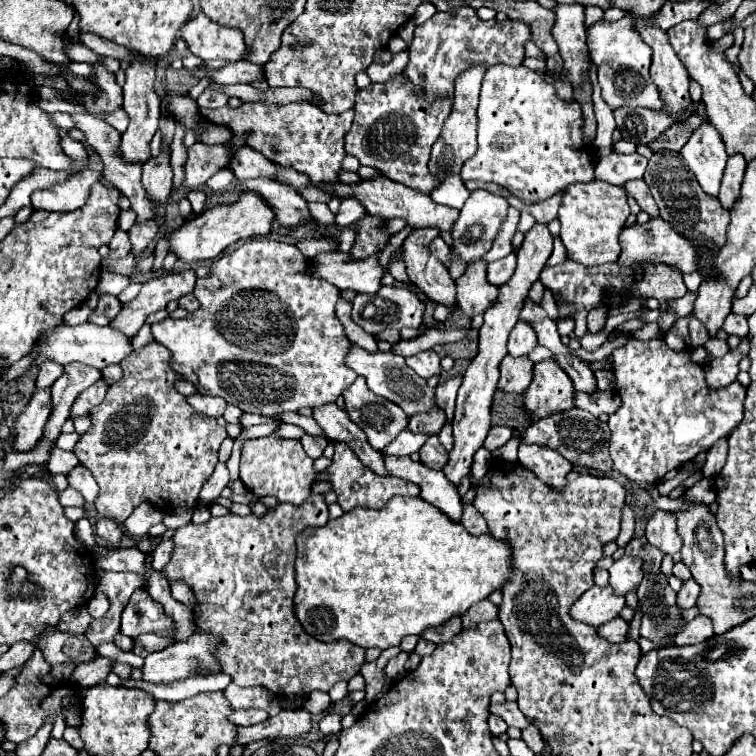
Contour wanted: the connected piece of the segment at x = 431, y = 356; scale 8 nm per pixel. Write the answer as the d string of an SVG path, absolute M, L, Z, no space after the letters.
M424 351L424 353L418 353L414 357L408 357L406 363L424 379L430 379L430 377L442 373L440 357L434 351Z

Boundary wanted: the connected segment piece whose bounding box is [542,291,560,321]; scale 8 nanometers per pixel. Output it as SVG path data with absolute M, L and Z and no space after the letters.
M544 291L544 303L542 303L542 307L544 307L544 311L548 313L548 317L550 317L552 321L560 321L558 305L554 303L554 299L552 299L552 295L550 295L548 291Z

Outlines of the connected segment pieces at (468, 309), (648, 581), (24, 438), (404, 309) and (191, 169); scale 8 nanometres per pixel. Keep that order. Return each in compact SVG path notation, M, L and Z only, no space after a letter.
M476 259L466 265L464 275L456 279L458 291L458 309L466 317L482 315L498 295L498 287L486 279L486 261Z
M644 537L632 539L626 545L626 553L628 555L640 555L644 559L644 579L642 579L642 583L638 587L638 599L640 599L640 605L642 605L642 611L644 611L640 635L654 641L654 643L670 639L670 635L674 637L680 631L680 629L674 629L674 625L676 625L676 621L680 617L680 611L676 607L676 593L670 589L668 577L664 577L662 571L660 571L660 563L662 563L664 555L660 551L656 551L656 547L652 547Z
M36 389L26 409L18 415L14 435L12 435L12 451L30 451L44 429L50 411L50 389Z
M380 287L376 295L356 295L352 301L352 321L370 335L378 335L390 327L418 329L422 325L422 313L424 313L424 303L410 289L404 287Z
M200 143L192 145L184 163L182 187L202 187L214 173L218 173L224 167L224 163L228 163L228 151L224 151L224 147L206 147Z

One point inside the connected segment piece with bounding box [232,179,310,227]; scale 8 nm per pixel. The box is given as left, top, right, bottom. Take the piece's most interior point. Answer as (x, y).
(289, 206)

